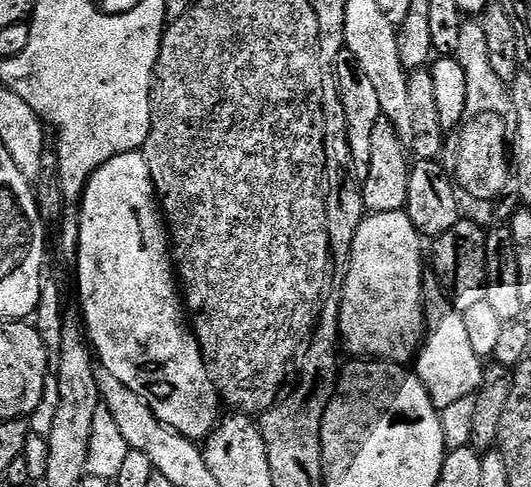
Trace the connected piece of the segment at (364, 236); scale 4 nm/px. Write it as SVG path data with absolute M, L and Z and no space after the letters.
M406 209L397 212L381 212L380 214L368 214L363 219L361 228L357 228L357 237L353 239L353 252L351 259L345 263L347 275L343 278L343 294L339 298L339 337L344 351L355 354L359 360L382 360L384 362L393 362L396 364L414 363L419 347L425 337L425 319L423 316L423 275L425 273L425 250L423 254L424 239L419 234L413 224L413 220L408 216Z

